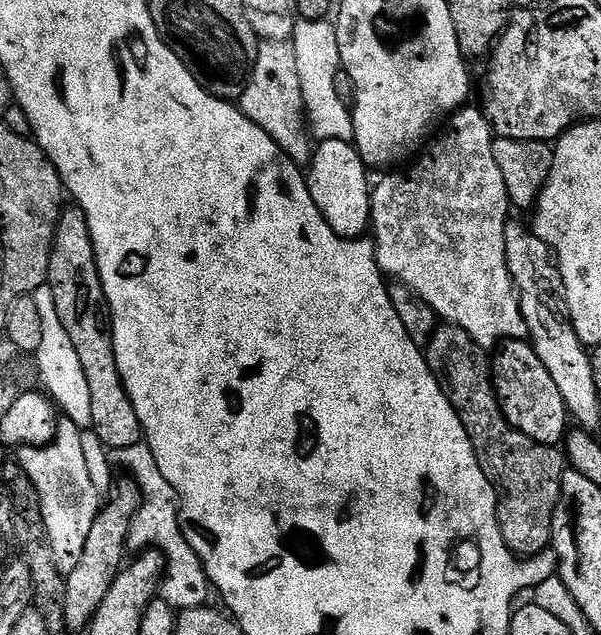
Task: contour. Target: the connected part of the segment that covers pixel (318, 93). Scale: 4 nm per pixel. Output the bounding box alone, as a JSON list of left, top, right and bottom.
[291,19,355,142]

